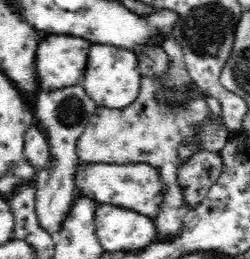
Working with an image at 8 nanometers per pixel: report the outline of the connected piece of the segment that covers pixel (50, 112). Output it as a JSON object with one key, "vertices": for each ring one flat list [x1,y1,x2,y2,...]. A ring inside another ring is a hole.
{"vertices":[[142,76,139,94,135,98,133,104,121,109,99,107,98,104,89,98,82,85,68,86,62,89,52,91,41,91,35,97,37,101,33,104,36,123,40,125,45,132,47,142,50,146,51,166,45,167,36,174,36,184,38,186,36,192,36,213,40,226,49,235,59,234,63,228,64,218,73,208,73,202,78,197,76,190,76,182,74,182,76,168,81,163,104,163,104,164,149,164,151,167,157,168,160,180,162,181,164,192,162,193,162,202,157,216,154,218,157,230,163,236,177,237,183,225,183,219,186,209,181,188,178,184,178,164,179,157,177,154,177,146,181,144,183,138,187,136,200,136,193,124,199,124,209,115,210,110,207,103,203,99,193,99,187,101,184,105,170,106,161,105,155,98,155,92,161,88,159,81]]}

